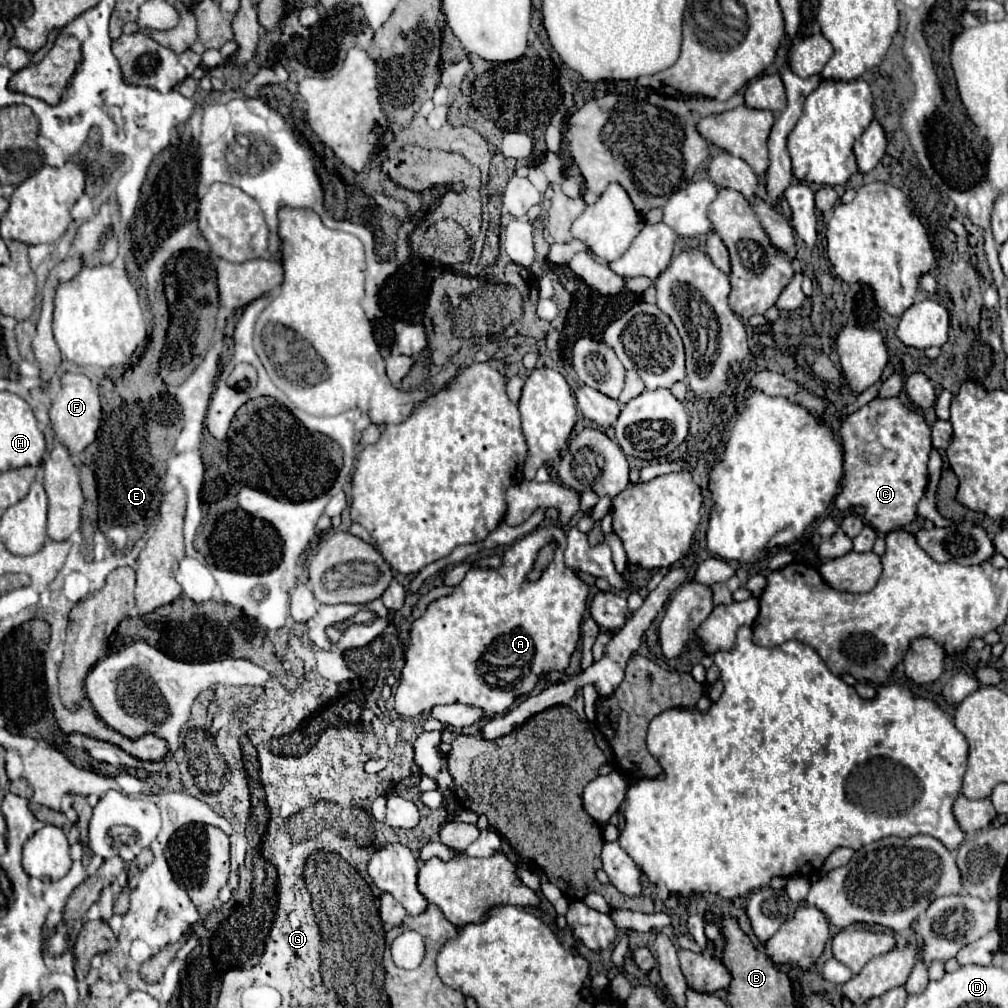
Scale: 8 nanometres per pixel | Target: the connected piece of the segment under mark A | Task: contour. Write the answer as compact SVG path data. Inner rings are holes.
M548 524L546 528L538 528L536 532L524 536L510 550L506 550L502 568L472 568L452 594L434 600L426 608L424 616L412 622L410 644L406 648L400 684L394 694L396 714L402 718L414 718L420 714L430 714L434 706L454 702L474 704L482 708L486 716L504 714L516 698L530 694L542 674L566 670L580 638L580 622L586 612L588 586L564 566L564 550L566 532L556 524ZM550 542L556 542L554 560L542 572L538 582L526 582L526 572L532 568L540 548Z

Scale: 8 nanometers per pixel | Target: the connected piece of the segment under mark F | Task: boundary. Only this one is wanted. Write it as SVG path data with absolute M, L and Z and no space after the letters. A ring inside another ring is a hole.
M66 372L60 380L60 388L52 398L50 408L50 422L54 426L56 440L68 448L70 454L82 452L96 440L96 432L100 428L100 396L98 390L84 374L70 374Z

